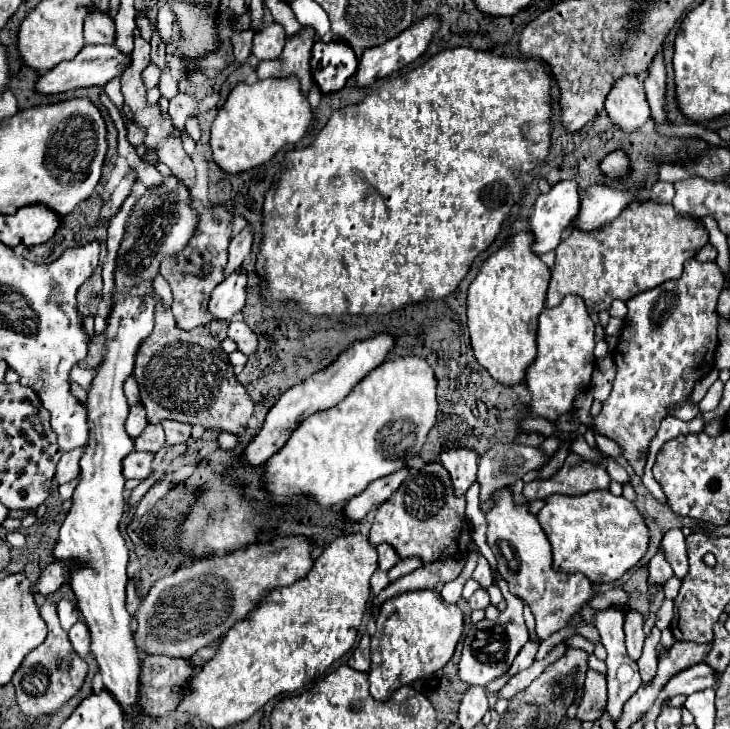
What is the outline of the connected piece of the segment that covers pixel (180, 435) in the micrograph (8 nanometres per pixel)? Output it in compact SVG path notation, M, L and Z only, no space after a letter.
M162 421L162 427L166 431L166 443L168 445L178 445L186 443L190 439L192 425L188 423L178 423L178 421Z

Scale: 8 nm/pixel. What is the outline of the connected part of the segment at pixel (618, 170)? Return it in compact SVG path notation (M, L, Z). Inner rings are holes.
M614 151L614 153L610 153L608 157L602 159L600 169L608 177L624 177L628 173L628 169L630 169L630 161L622 151Z

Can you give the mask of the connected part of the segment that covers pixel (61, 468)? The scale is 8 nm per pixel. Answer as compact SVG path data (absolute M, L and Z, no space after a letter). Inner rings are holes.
M74 449L74 451L68 451L62 455L62 459L58 461L58 467L56 467L56 475L54 475L58 485L64 485L64 483L78 477L80 457L82 457L82 449Z

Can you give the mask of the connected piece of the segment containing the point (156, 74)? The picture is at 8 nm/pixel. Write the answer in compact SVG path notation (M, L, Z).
M150 63L150 65L146 67L146 71L142 73L142 77L144 77L146 87L148 87L148 89L152 89L152 87L158 83L158 79L160 79L160 69L158 69L154 63Z

